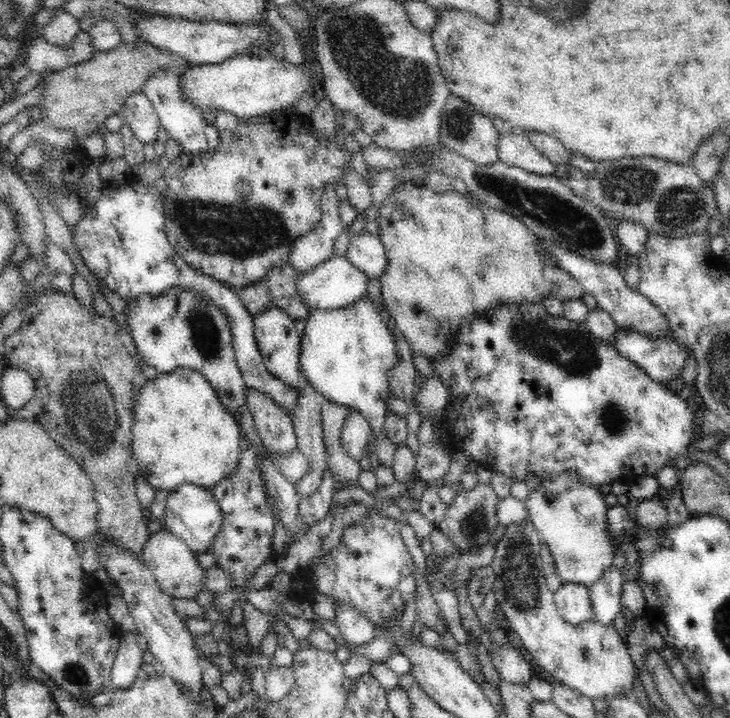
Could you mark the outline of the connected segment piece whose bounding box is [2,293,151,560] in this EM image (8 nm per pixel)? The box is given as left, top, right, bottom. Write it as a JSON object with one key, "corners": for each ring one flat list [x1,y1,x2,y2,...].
{"corners":[[46,293,45,295,38,296,32,300,24,310,24,318,22,318,22,326,6,337,4,340,3,354,4,360,7,366,17,369,24,369,34,380,36,385,35,395,31,403,24,409,14,412,16,418,22,418,24,420,30,420,35,423,40,423,48,431,48,434,60,445,60,448,66,449,72,457,74,457,82,467,87,471,88,476,92,479,92,484,95,487,95,499,98,504,98,523,99,530,104,535,105,540,108,543,113,544,114,547,122,549,122,551,128,551,132,553,135,558,142,560,142,551,147,546,147,540,150,538,150,531,148,531,148,525,146,525,147,519,142,512,143,506,140,504,137,497,137,490,135,489,136,474,140,473,138,461,133,457,132,448,132,432,130,432,130,426,132,426,132,420,135,416,135,405,137,402,137,396,140,389,147,383,147,379,142,372,145,362,132,341,132,337,126,329,121,328,114,319,104,318,104,316,97,316,93,314,86,306,80,304,73,294,64,293]]}

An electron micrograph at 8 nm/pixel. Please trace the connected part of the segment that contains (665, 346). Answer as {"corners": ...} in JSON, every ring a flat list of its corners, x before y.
{"corners":[[618,327,614,347,638,364,652,380,662,383,680,377,684,363,691,358,677,339,653,340,632,328]]}

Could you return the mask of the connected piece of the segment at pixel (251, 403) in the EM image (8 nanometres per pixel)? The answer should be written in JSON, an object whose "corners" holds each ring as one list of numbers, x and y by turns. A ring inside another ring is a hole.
{"corners":[[244,389,245,405,254,417,254,424,261,442,278,455,297,448,297,436,291,416,277,406,268,395,260,391]]}

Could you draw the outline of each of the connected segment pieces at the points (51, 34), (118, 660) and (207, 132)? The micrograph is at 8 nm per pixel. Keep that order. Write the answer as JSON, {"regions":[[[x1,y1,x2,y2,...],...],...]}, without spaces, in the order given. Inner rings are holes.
{"regions":[[[60,7,51,16,50,22,39,30,39,35,54,45,62,46,71,45,74,36,80,31,82,30,78,26,78,19]],[[137,631,124,633,119,640,119,647,110,674,110,680,117,689,132,686,138,678,143,665,143,652,137,643]],[[159,73,156,76,152,76,146,82,146,86,142,88,142,92,150,99,156,109,161,126,167,130,169,137,174,138,174,141,178,141,178,145,182,147,182,152,196,155,204,154,204,152,212,152,220,144,219,130,216,129,213,123,204,121,201,108,183,98,177,75]]]}

